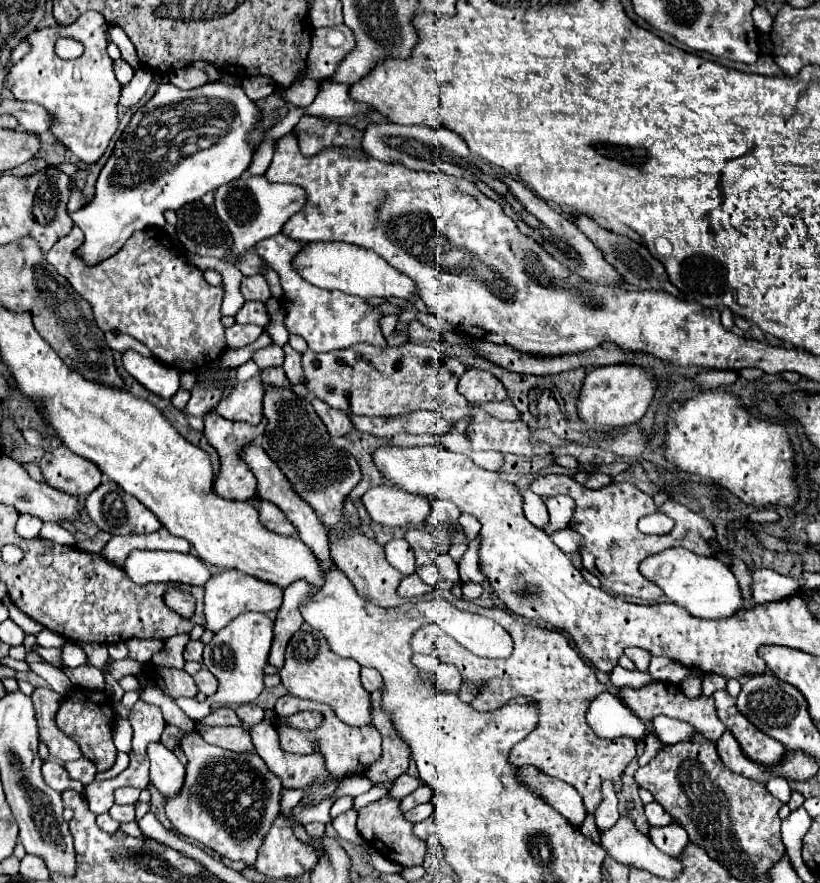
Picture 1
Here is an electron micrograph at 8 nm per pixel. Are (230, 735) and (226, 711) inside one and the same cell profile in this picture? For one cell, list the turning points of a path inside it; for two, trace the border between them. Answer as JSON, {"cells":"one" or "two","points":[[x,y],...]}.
{"cells":"two","points":[[200,722],[201,725],[219,727],[241,725]]}

